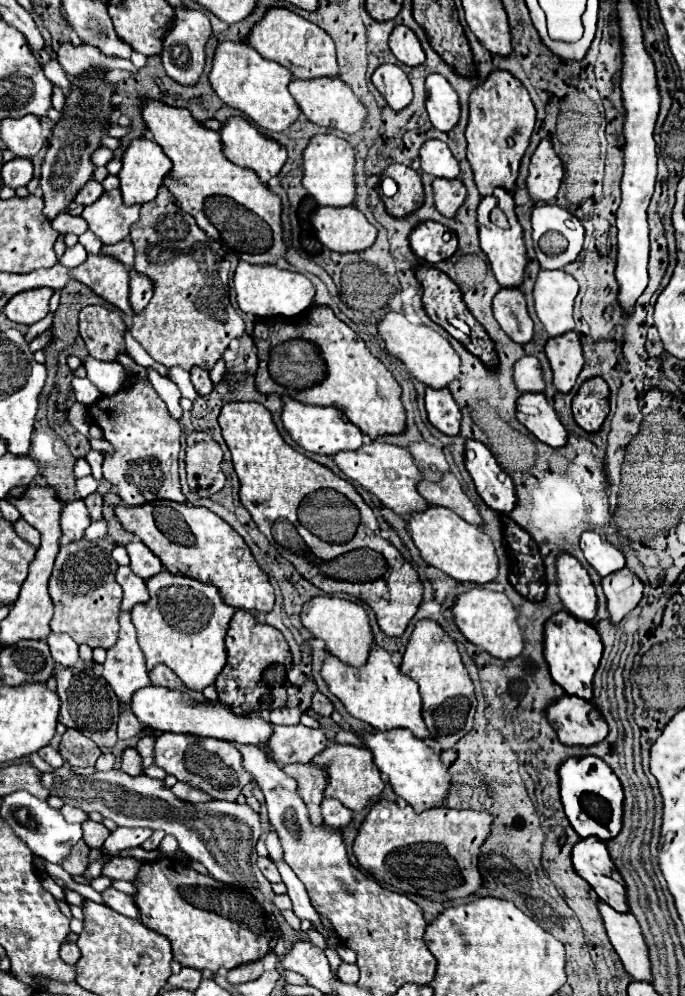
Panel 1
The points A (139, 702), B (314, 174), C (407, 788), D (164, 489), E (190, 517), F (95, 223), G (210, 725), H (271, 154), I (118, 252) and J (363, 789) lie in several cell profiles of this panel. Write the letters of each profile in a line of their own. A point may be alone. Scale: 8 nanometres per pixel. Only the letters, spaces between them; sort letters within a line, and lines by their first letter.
A G
B
C
D
E
F
H
I
J

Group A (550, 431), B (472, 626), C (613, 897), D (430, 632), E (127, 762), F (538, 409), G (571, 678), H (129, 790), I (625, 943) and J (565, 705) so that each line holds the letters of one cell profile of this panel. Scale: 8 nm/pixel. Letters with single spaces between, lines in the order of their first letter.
A F
B
C
D
E
G
H
I
J

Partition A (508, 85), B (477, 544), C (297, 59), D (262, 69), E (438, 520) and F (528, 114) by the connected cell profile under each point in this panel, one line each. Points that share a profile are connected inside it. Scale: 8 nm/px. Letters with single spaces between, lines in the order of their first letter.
A F
B E
C
D

